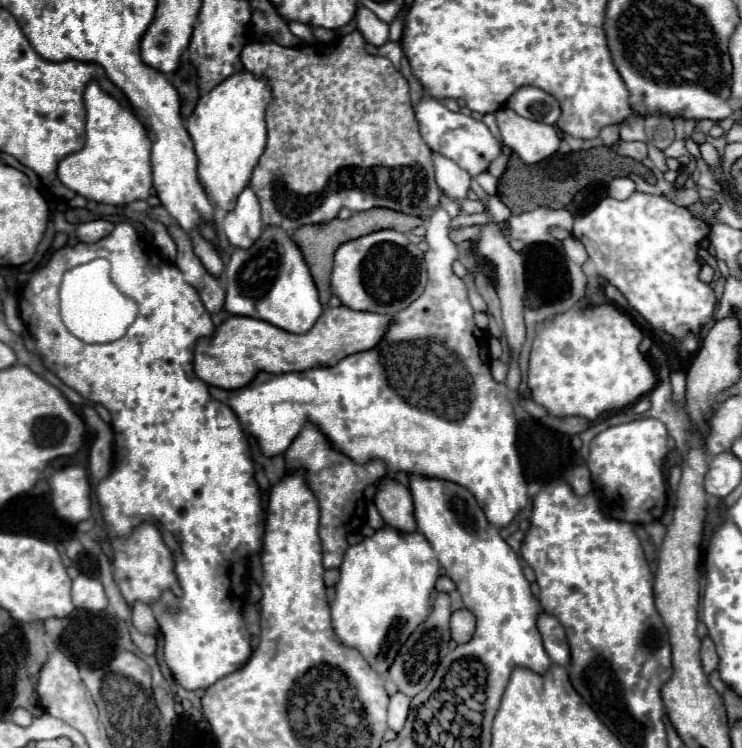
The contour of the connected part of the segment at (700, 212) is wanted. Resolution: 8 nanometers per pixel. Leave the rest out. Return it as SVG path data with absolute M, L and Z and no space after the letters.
M697 200L695 204L687 206L687 210L689 210L695 218L703 220L703 222L709 226L711 220L713 220L713 218L717 216L717 212L719 212L719 204L717 204L717 202L701 202L701 200Z

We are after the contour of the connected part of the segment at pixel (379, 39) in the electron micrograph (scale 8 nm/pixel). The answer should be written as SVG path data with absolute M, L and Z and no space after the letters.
M359 6L357 10L357 30L373 46L383 46L389 38L389 26L383 20L377 20L377 16L365 6Z

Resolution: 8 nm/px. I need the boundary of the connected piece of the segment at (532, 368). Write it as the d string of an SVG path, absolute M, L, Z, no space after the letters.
M611 302L595 304L595 306L583 304L579 308L571 308L563 314L555 314L539 322L535 328L535 340L531 346L531 360L529 360L529 372L527 372L531 400L543 406L549 412L549 416L555 416L555 418L581 416L589 422L597 420L605 412L623 410L629 404L635 404L641 396L649 394L657 384L657 374L653 366L639 350L641 340L643 340L641 328Z

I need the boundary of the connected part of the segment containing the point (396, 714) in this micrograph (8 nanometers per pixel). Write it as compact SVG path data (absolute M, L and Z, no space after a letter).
M401 692L391 696L391 702L389 702L389 728L393 732L401 732L401 728L403 728L403 724L407 720L409 702L411 702L411 698L401 694Z

